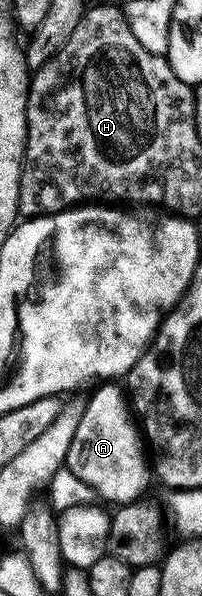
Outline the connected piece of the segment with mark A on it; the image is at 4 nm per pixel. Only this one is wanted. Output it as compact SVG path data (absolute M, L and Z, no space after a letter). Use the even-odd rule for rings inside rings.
M119 384L100 385L103 387L91 399L86 400L81 422L77 425L77 432L73 432L73 440L69 444L65 466L73 472L73 476L77 476L77 480L84 482L96 495L101 494L105 501L126 504L144 497L147 474L149 478L149 458L145 453L145 438L133 417L128 395L122 385L115 385Z

